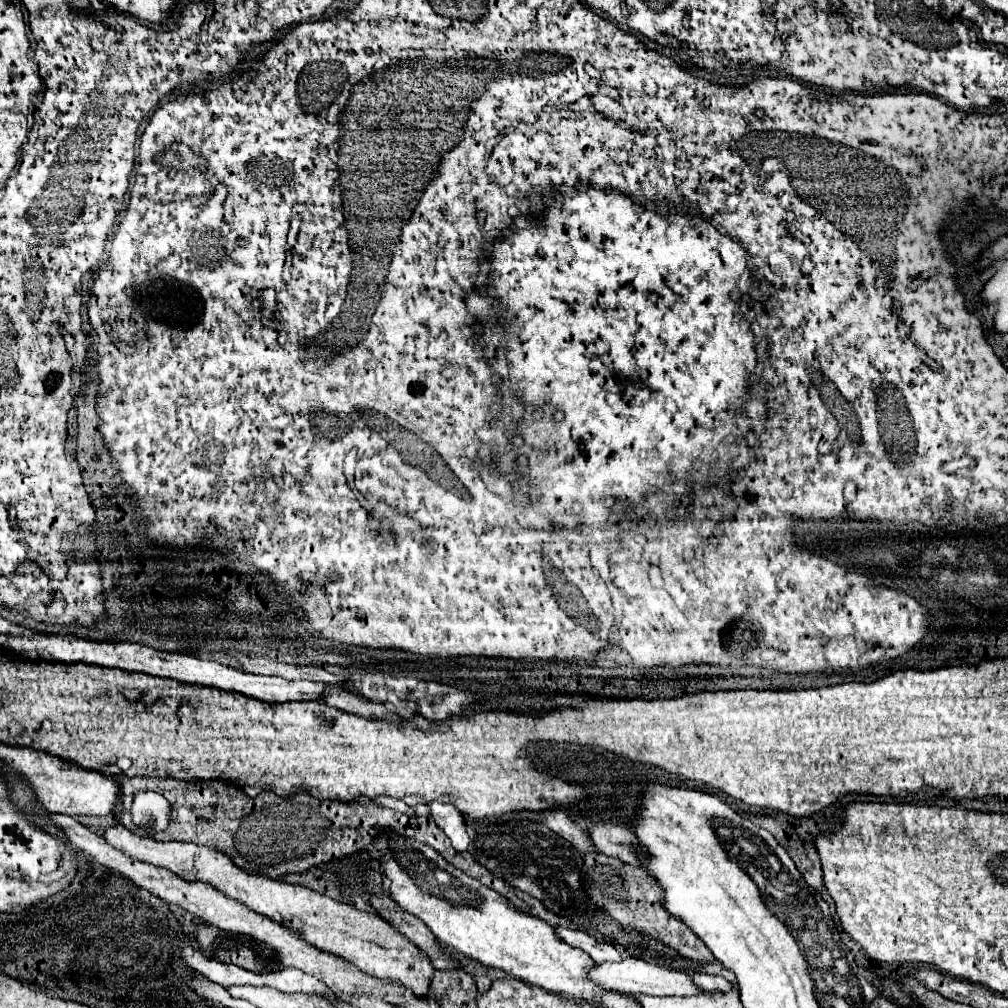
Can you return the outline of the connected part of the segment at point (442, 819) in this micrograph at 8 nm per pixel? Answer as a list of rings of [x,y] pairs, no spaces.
[[[430,804],[432,818],[436,826],[450,838],[454,850],[464,852],[470,844],[470,838],[466,834],[466,824],[462,814],[452,804]]]

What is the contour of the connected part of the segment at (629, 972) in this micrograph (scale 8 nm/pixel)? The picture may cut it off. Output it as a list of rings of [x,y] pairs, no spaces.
[[[626,958],[616,964],[596,964],[596,968],[590,972],[590,978],[610,990],[618,990],[624,994],[648,994],[648,996],[692,996],[700,994],[700,990],[692,984],[690,976],[684,972],[676,972],[670,968],[662,968],[652,962],[644,962],[638,958]]]

